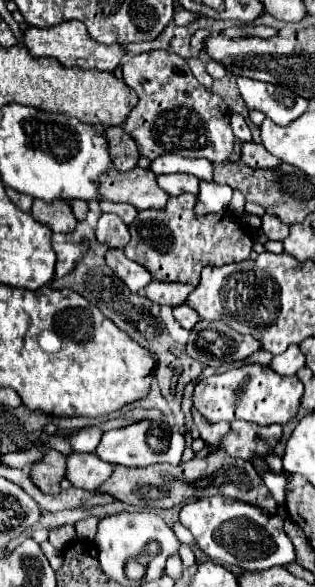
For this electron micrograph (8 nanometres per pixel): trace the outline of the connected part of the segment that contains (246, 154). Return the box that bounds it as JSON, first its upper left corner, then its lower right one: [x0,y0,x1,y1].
[241,142,279,168]

